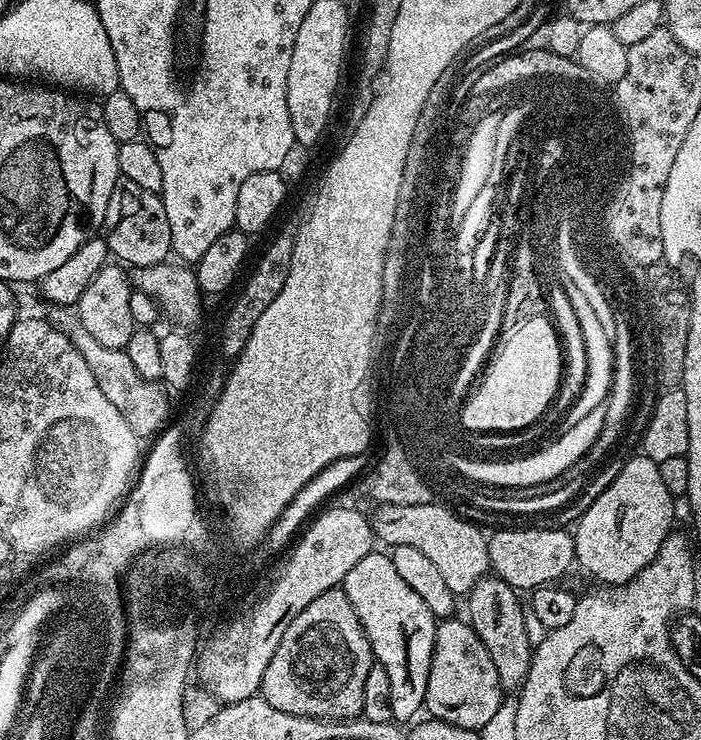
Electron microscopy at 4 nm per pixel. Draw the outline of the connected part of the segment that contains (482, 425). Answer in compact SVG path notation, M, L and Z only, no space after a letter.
M532 316L513 332L503 335L504 344L497 343L492 349L478 383L464 401L461 422L468 432L501 434L528 430L544 411L551 409L559 390L562 367L557 329L546 317Z

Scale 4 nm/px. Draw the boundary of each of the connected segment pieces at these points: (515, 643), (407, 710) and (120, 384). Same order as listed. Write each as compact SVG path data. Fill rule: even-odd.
M495 574L483 576L467 594L466 619L478 634L482 646L490 650L490 662L498 670L498 682L505 693L512 694L524 687L526 674L530 674L530 662L534 648L526 634L525 605L520 605L521 593Z
M374 550L369 556L362 558L362 562L358 562L358 566L354 566L350 574L346 574L342 587L362 622L375 663L386 666L386 675L390 678L390 710L393 721L415 721L424 708L426 682L430 682L430 662L434 654L438 617L430 610L430 606L426 606L426 602L422 602L422 598L418 598L418 594L414 594L414 590L410 590L410 585L401 578L398 570L394 570L391 555L384 553L383 556L380 550Z
M79 326L73 328L74 330L71 329L70 332L72 344L86 360L86 366L90 366L90 374L94 374L94 382L98 382L98 390L102 390L102 394L106 394L106 399L114 405L114 410L118 410L118 414L126 418L126 423L130 425L130 430L134 430L136 436L155 437L170 420L168 416L169 393L157 381L139 376L131 365L125 349L102 346L102 342L96 341L83 328Z

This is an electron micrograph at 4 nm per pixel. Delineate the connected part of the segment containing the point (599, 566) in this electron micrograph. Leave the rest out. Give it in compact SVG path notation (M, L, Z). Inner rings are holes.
M637 454L633 460L626 461L624 465L621 463L616 477L614 478L614 482L610 482L610 486L606 486L606 490L602 490L602 494L598 494L598 498L594 498L592 505L580 515L579 520L577 520L574 525L576 564L579 565L579 567L584 567L594 579L601 580L599 582L601 585L615 586L630 582L635 576L640 575L641 570L655 558L664 539L668 537L669 532L673 531L674 524L672 524L672 504L674 504L674 498L670 494L670 490L666 490L666 486L662 482L662 474L658 474L658 464L654 463L650 457L643 454Z

